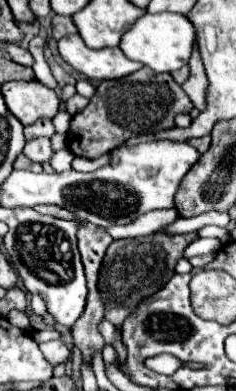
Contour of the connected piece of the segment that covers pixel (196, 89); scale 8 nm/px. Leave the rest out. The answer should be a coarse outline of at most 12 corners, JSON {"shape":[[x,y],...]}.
{"shape":[[195,42],[183,90],[201,110],[205,106],[203,62]]}

